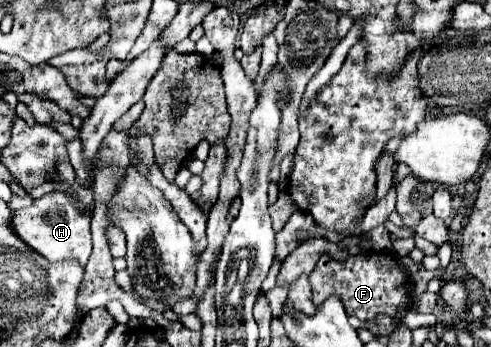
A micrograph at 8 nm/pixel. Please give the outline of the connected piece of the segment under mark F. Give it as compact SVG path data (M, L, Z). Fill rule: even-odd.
M371 252L367 256L349 256L349 260L345 262L335 262L329 256L323 256L309 274L309 280L315 304L321 304L327 296L337 294L343 300L345 312L349 316L357 316L359 320L371 320L377 314L401 318L409 304L407 274L401 270L397 260L385 252Z

